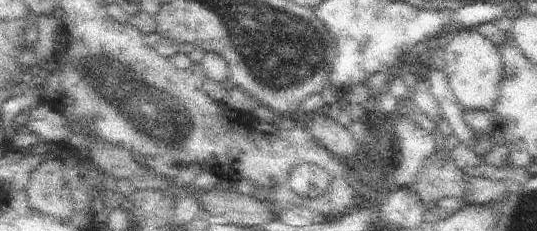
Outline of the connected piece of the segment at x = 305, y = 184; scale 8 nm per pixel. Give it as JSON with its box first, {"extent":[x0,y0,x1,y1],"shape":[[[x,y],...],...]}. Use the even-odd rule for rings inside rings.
{"extent":[291,162,331,199],"shape":[[[305,162],[291,172],[291,189],[301,197],[315,199],[323,195],[329,185],[331,185],[331,175],[319,165]]]}

